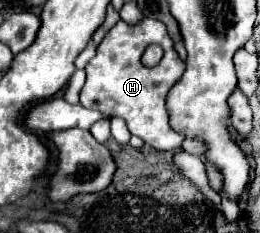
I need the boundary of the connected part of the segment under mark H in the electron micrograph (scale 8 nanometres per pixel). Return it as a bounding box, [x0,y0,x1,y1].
[81,18,185,150]

